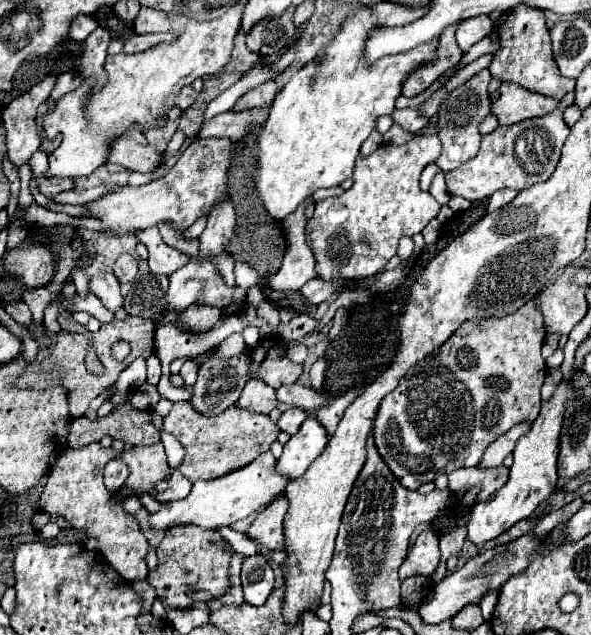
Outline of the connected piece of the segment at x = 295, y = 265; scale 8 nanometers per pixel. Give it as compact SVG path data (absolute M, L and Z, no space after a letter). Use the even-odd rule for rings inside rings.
M306 199L290 217L286 217L288 229L288 251L284 255L284 261L278 269L278 273L272 277L272 287L282 291L298 291L306 281L314 279L314 255L310 253L310 247L304 241L304 227L306 227L306 215L304 207L312 203L312 199Z

